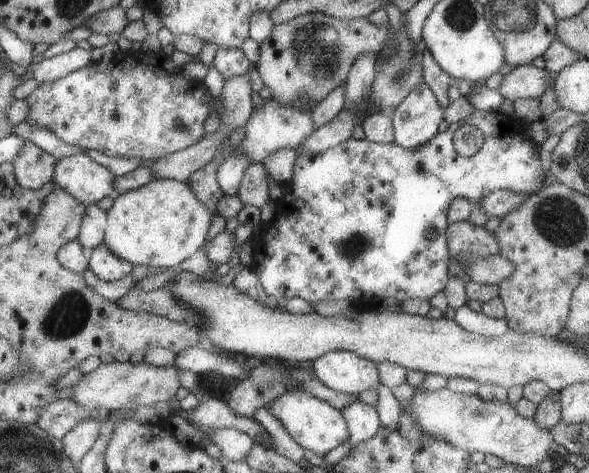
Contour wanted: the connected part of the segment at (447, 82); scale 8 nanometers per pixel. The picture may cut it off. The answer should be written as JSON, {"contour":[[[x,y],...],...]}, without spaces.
{"contour":[[[427,49],[423,52],[421,65],[423,82],[426,83],[426,86],[434,94],[438,105],[442,109],[446,108],[450,104],[447,99],[447,90],[450,86],[456,84],[456,80],[438,66],[438,63],[432,58]]]}

